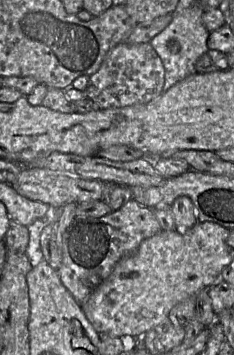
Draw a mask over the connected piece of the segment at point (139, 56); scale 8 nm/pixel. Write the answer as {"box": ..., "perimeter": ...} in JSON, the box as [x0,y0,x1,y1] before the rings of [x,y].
{"box":[85,43,165,109],"perimeter":[[[121,43],[106,56],[97,72],[91,75],[85,97],[93,100],[100,109],[123,108],[146,104],[163,93],[165,69],[161,58],[150,43]]]}

